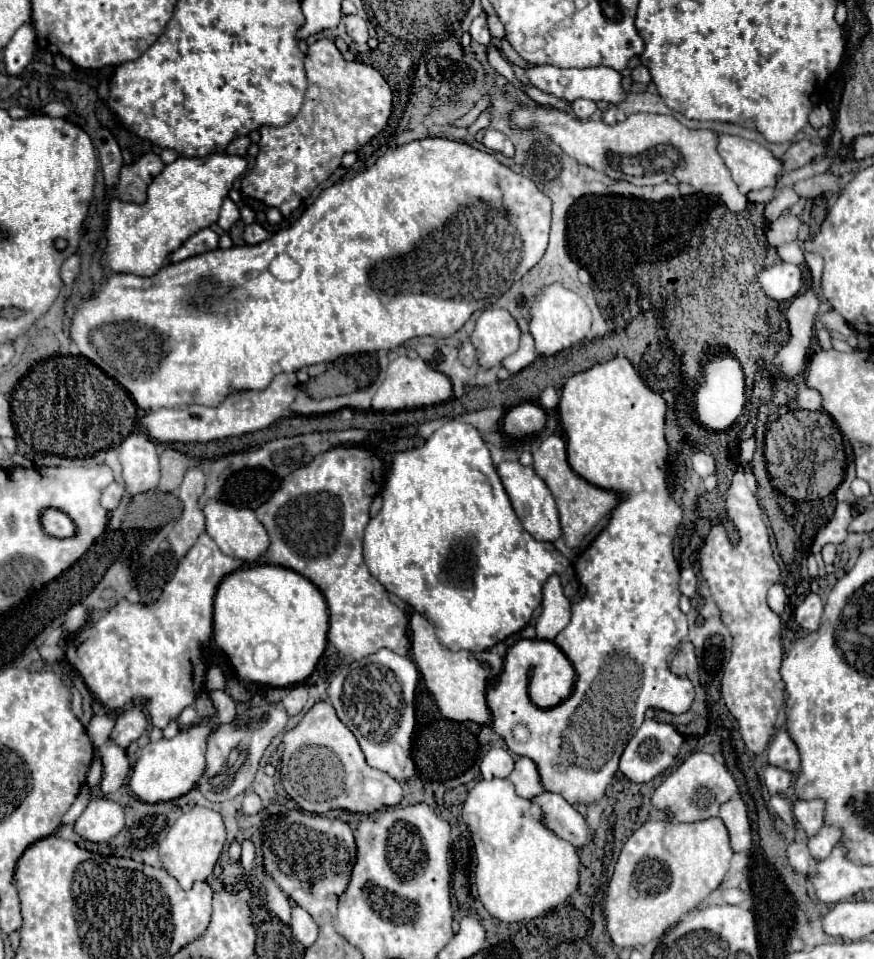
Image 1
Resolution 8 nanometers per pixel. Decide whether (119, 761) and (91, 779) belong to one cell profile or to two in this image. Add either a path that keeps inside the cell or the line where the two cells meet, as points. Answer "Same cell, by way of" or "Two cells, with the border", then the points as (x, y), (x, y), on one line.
Two cells, with the border (97, 757), (103, 764), (103, 779), (101, 779), (101, 783), (98, 787)

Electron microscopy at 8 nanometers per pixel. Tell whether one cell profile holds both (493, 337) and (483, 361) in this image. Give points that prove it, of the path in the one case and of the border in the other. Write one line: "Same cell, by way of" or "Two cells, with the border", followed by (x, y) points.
Same cell, by way of (492, 348)

